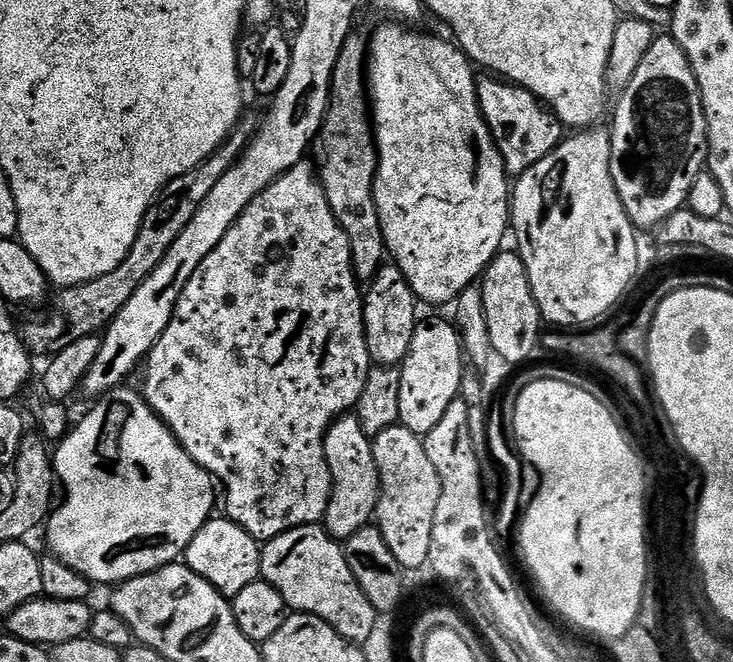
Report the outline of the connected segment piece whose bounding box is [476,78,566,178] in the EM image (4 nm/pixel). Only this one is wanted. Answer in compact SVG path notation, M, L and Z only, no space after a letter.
M500 78L488 79L492 80L481 79L477 83L476 97L492 141L504 159L504 168L509 177L519 178L526 170L530 170L530 166L542 162L542 158L555 150L561 140L565 139L566 129L532 92Z

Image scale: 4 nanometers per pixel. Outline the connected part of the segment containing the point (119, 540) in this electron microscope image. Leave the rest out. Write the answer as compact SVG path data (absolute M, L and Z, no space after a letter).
M121 386L109 392L108 395L99 397L96 404L80 420L80 425L73 427L63 440L59 441L54 452L54 463L56 466L56 479L62 489L62 499L55 505L54 511L46 521L48 528L48 548L55 559L62 561L70 570L85 576L93 585L109 584L115 586L123 584L125 580L132 580L135 576L144 576L159 568L165 568L168 564L177 563L183 557L184 551L190 546L194 534L202 530L207 520L213 519L212 507L217 507L218 492L214 487L213 477L186 454L183 446L177 442L176 435L164 425L164 421L157 416L156 412L143 398L139 391L136 392L129 386Z

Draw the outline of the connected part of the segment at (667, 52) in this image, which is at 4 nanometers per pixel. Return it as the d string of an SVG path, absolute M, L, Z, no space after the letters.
M657 35L653 39L650 50L646 50L646 58L642 58L642 66L638 66L634 78L615 103L616 113L610 123L610 174L614 178L618 198L622 198L622 206L637 229L659 229L670 214L687 205L690 186L694 186L708 162L708 123L700 87L686 54L671 35Z

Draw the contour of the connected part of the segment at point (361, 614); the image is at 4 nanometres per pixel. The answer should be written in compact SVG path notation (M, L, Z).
M320 524L298 526L267 541L260 553L260 574L267 584L274 586L274 590L282 594L285 605L293 613L322 618L339 636L354 645L361 646L366 642L370 630L374 627L377 610L366 598L362 586L358 586L354 574L350 574L350 566L344 557L343 547L332 538L324 526Z

